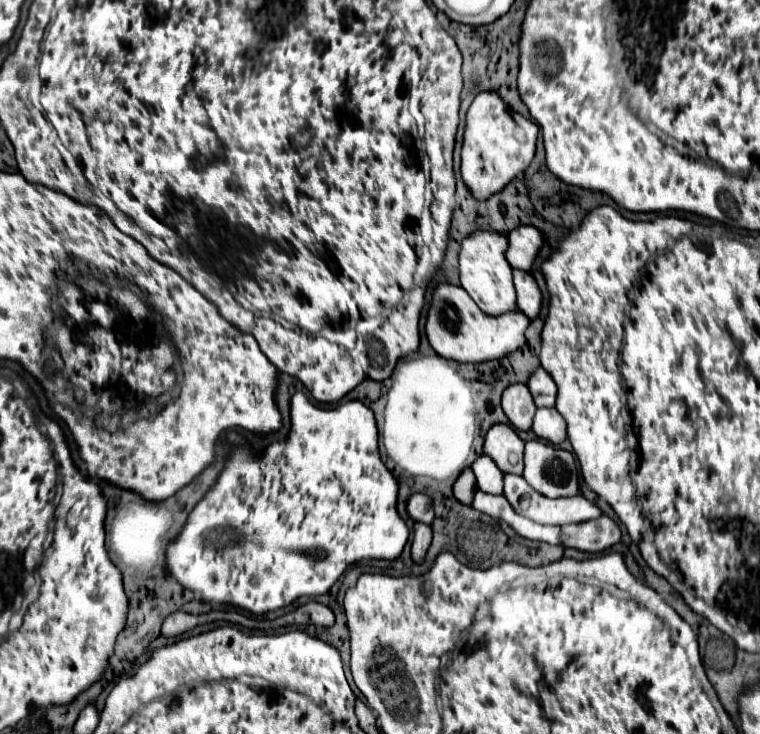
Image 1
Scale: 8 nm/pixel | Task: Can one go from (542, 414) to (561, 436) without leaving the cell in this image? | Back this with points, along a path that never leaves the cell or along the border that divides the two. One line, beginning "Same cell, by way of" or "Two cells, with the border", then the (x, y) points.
Same cell, by way of (550, 425)

